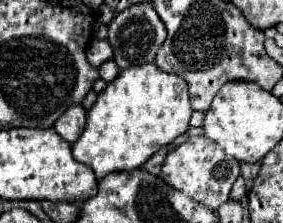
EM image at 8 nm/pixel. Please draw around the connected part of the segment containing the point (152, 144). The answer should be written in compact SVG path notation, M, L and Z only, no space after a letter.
M155 64L131 66L121 70L119 76L97 94L95 104L87 110L83 134L73 142L73 156L89 164L97 178L117 170L141 168L157 150L187 132L191 112L187 84L181 76L165 74Z

